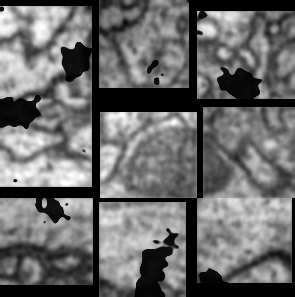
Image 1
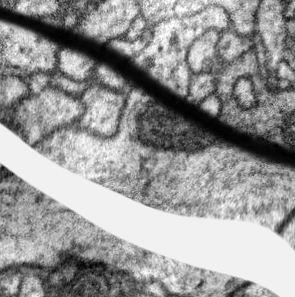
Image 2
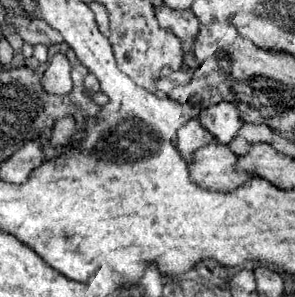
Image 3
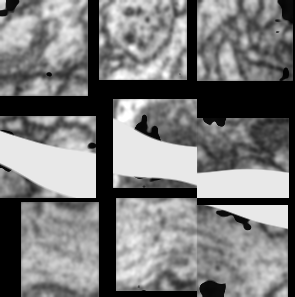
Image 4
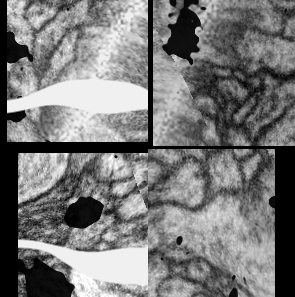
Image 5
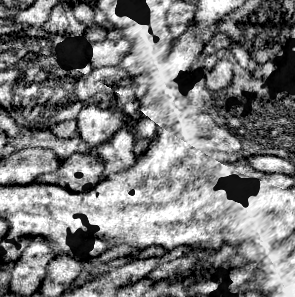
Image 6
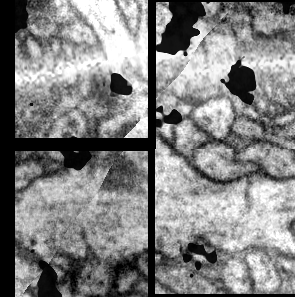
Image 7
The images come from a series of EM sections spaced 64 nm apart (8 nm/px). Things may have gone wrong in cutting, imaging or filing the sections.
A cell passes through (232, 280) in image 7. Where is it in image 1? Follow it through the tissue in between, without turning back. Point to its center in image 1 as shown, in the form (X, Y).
(32, 272)

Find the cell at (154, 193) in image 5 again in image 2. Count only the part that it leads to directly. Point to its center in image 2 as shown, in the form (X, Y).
(103, 110)

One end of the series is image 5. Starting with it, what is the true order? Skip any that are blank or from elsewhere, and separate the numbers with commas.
5, 6, 7, 3, 4, 2, 1

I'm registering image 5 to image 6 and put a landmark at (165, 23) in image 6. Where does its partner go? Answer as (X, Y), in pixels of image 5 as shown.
(28, 19)

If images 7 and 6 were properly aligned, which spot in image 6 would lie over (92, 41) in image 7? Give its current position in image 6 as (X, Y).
(218, 45)

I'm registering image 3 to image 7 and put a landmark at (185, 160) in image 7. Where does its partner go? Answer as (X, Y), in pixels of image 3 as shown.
(189, 168)

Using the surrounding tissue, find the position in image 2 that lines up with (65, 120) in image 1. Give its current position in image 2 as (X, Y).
(91, 87)

